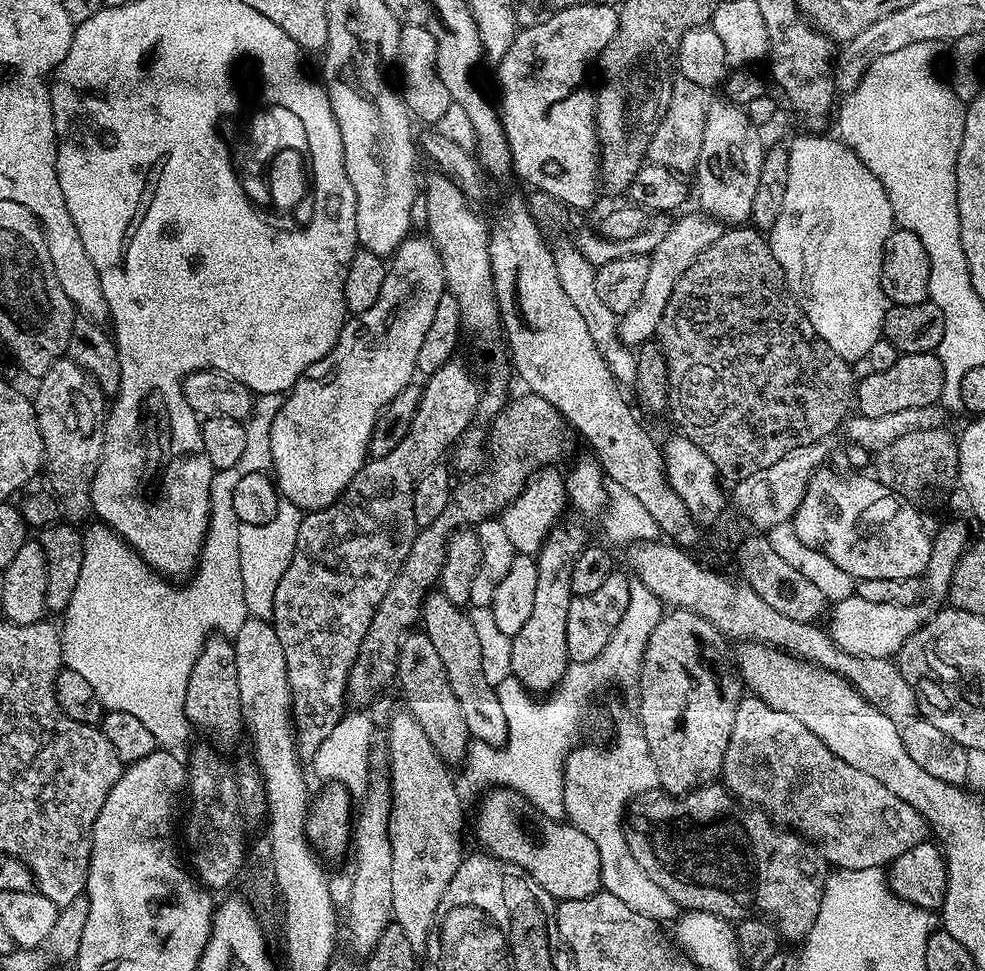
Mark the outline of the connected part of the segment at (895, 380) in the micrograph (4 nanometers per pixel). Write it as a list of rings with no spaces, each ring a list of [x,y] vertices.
[[[919,352],[918,354],[903,353],[894,362],[881,372],[868,372],[864,377],[859,377],[854,388],[854,408],[857,413],[866,418],[886,418],[886,414],[898,414],[898,410],[918,410],[919,408],[932,408],[939,405],[942,394],[943,372],[942,363],[935,352]]]

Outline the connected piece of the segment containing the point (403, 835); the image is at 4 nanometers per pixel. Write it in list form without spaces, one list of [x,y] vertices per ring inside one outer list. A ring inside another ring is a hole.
[[[407,710],[394,713],[388,724],[386,767],[392,782],[392,809],[388,823],[394,858],[390,865],[390,886],[394,893],[392,918],[394,923],[402,926],[402,934],[406,934],[410,946],[420,950],[428,935],[431,932],[433,935],[447,894],[446,886],[466,855],[461,789],[454,776],[448,773],[449,765],[441,760],[434,746],[430,746],[426,730],[418,726]]]

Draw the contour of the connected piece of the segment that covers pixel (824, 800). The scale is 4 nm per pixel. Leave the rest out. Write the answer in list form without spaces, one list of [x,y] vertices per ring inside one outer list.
[[[751,694],[740,701],[734,710],[734,726],[730,726],[730,740],[724,755],[722,783],[737,800],[761,812],[768,813],[777,824],[793,831],[797,836],[815,844],[824,859],[836,870],[866,872],[891,865],[906,850],[929,839],[928,821],[910,802],[902,802],[898,794],[890,794],[874,774],[854,770],[850,762],[842,762],[798,718],[774,710]]]

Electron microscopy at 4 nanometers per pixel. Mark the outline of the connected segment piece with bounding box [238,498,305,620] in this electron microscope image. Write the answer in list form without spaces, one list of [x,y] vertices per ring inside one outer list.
[[[281,499],[274,518],[262,526],[240,524],[238,528],[238,554],[241,563],[243,598],[249,615],[253,619],[271,619],[274,593],[281,582],[286,566],[294,554],[297,544],[298,529],[305,518],[303,509],[294,506],[286,499]]]

